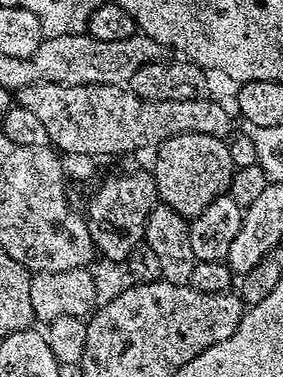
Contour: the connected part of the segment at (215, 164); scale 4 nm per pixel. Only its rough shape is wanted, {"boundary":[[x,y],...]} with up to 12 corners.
{"boundary":[[186,133],[154,150],[162,204],[196,217],[228,192],[224,138]]}

